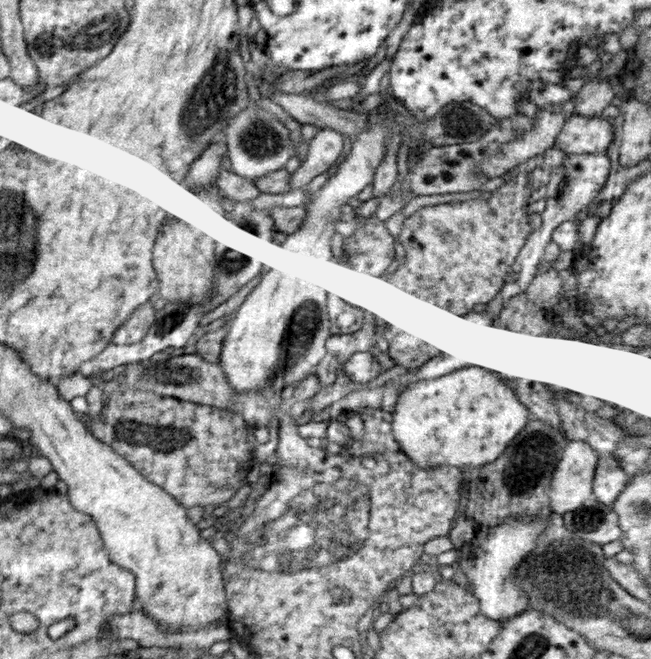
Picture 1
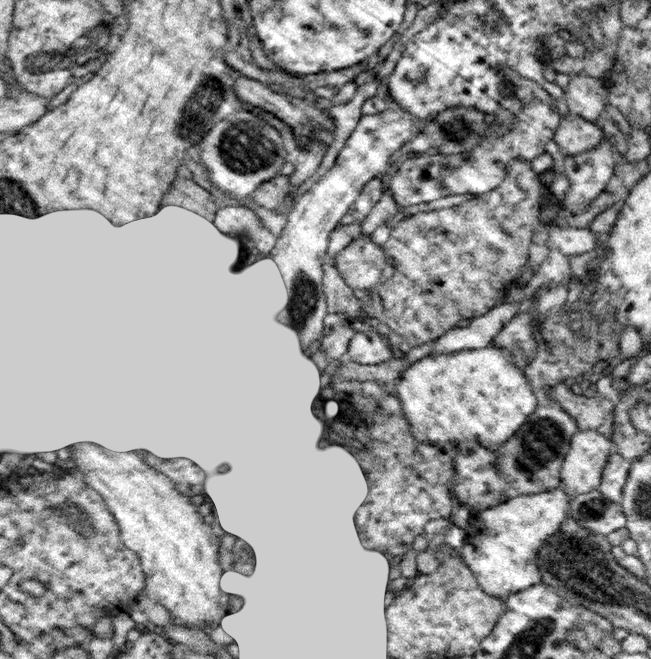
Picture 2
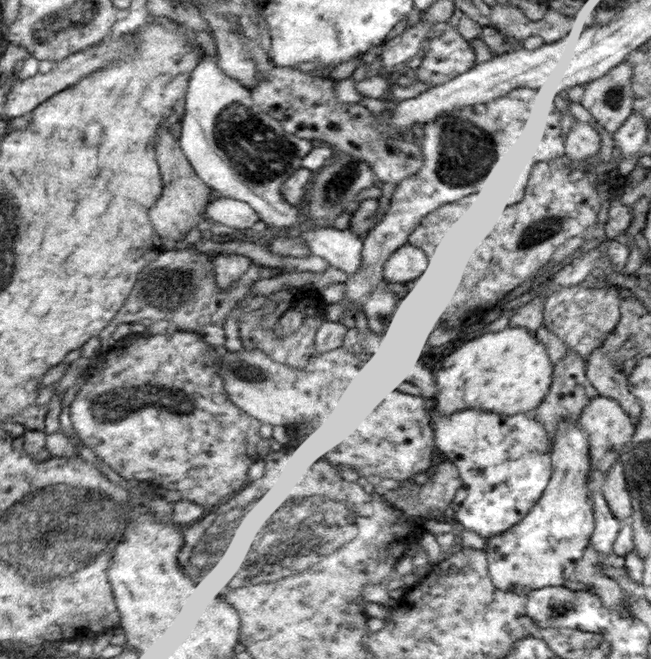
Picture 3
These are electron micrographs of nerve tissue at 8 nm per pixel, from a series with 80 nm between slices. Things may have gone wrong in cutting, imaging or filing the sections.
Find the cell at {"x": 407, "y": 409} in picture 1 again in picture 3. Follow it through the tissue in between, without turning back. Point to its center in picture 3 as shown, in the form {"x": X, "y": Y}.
{"x": 504, "y": 370}

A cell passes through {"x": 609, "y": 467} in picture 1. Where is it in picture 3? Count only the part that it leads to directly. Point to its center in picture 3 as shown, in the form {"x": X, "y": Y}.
{"x": 616, "y": 493}

